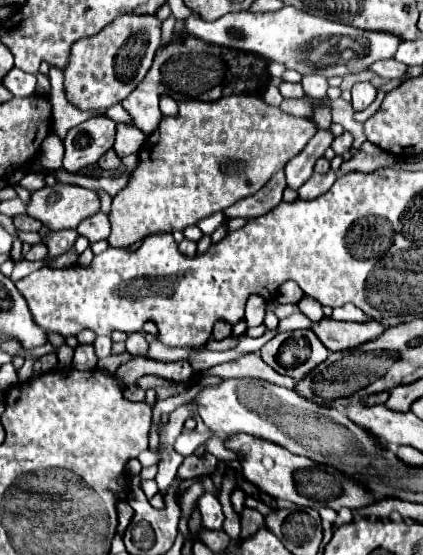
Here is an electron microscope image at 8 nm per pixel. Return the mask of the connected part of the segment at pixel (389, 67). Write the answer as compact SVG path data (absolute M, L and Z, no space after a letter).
M383 59L383 61L375 61L373 65L369 65L369 71L385 79L397 79L405 75L407 67L403 63L397 63L395 59Z

